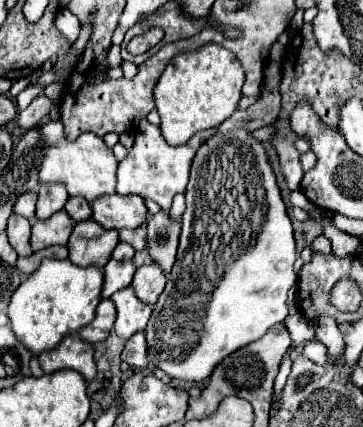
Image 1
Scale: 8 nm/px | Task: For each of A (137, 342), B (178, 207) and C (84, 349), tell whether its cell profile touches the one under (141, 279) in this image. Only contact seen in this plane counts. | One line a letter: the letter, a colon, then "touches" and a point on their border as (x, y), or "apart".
A: apart
B: apart
C: apart

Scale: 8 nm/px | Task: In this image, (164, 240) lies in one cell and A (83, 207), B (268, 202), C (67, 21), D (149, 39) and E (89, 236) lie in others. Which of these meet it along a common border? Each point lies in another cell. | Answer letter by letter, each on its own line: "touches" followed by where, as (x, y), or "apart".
A: apart
B: touches (177, 248)
C: apart
D: apart
E: apart

